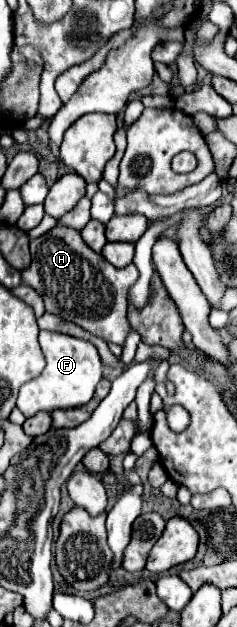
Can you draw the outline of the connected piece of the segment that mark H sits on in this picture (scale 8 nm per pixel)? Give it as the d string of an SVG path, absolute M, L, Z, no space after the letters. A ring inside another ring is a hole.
M56 224L50 232L32 240L30 252L32 264L22 272L22 282L42 296L46 312L74 322L106 342L122 346L126 334L132 330L126 318L126 292L138 280L138 268L134 264L114 268L102 254L84 244L80 232L64 228L62 224Z

